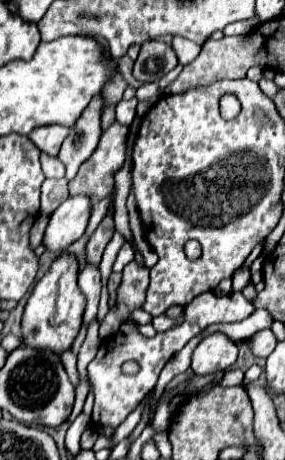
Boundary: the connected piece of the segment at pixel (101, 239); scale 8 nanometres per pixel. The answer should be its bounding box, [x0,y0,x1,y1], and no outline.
[87,213,115,265]

